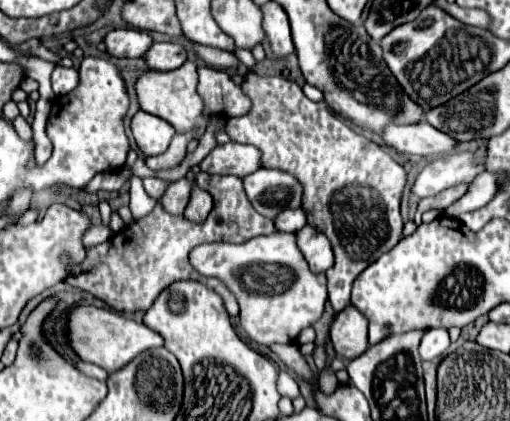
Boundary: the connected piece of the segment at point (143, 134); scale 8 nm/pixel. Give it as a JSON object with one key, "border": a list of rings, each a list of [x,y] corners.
{"border":[[[140,110],[132,118],[132,134],[144,156],[158,156],[168,148],[176,130],[166,120]]]}

